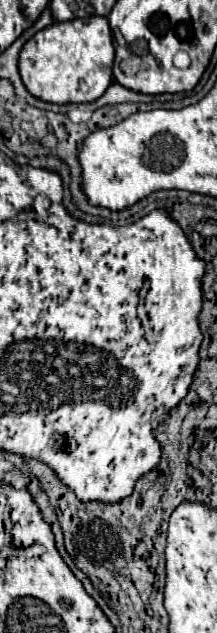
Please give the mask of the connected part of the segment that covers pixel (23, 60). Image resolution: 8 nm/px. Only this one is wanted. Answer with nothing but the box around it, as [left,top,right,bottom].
[18,16,113,104]

